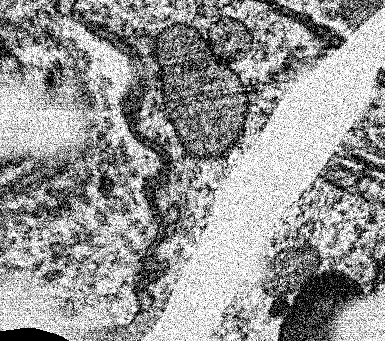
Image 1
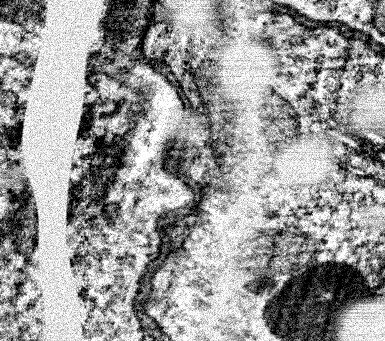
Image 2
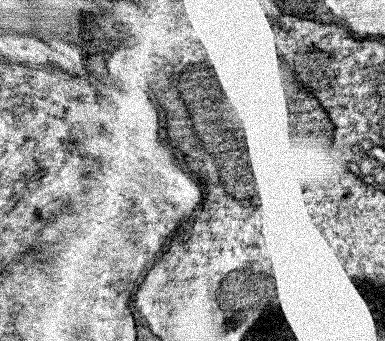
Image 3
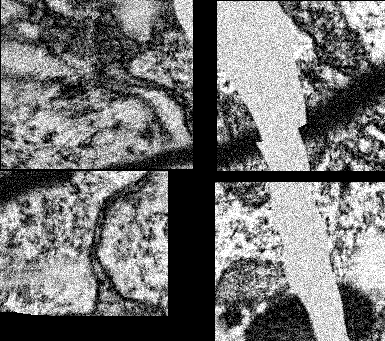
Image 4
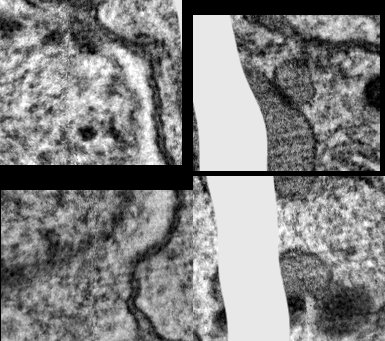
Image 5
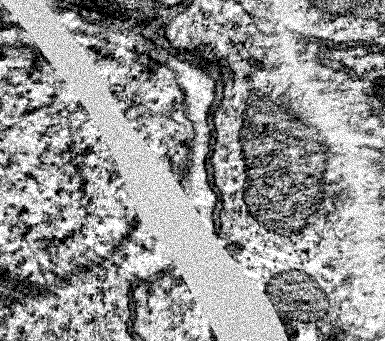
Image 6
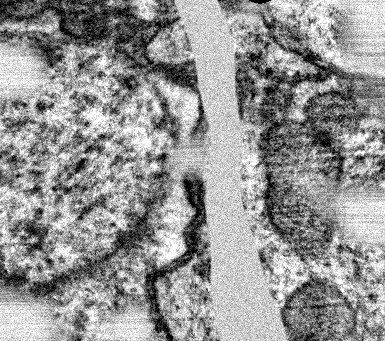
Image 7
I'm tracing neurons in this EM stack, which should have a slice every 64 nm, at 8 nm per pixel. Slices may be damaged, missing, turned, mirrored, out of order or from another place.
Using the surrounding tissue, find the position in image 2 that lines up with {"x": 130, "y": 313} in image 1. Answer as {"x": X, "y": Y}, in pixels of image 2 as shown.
{"x": 138, "y": 338}

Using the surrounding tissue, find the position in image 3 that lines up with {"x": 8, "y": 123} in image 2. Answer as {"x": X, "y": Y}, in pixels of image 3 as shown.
{"x": 63, "y": 135}

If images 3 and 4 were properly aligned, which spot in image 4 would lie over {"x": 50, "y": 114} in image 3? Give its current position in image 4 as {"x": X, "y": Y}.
{"x": 28, "y": 141}

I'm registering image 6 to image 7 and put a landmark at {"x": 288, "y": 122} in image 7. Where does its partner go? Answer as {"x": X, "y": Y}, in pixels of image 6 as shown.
{"x": 266, "y": 109}

